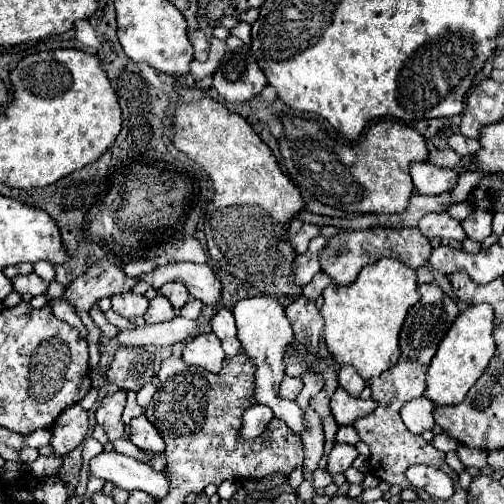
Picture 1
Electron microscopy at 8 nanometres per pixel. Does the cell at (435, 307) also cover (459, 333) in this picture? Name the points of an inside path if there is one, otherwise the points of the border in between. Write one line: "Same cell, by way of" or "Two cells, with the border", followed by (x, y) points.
Two cells, with the border (427, 366), (429, 366), (431, 359), (435, 356), (439, 343), (443, 340), (453, 321), (455, 321), (460, 313)

